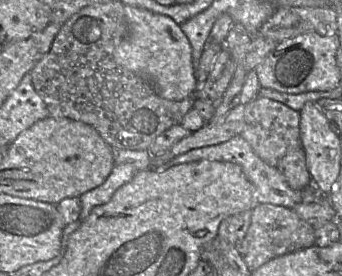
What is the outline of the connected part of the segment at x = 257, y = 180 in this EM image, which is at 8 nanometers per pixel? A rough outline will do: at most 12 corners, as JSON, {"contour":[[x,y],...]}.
{"contour":[[241,135],[192,149],[164,168],[200,160],[239,165],[254,202],[288,208],[320,197],[315,186],[293,190],[278,168]]}

